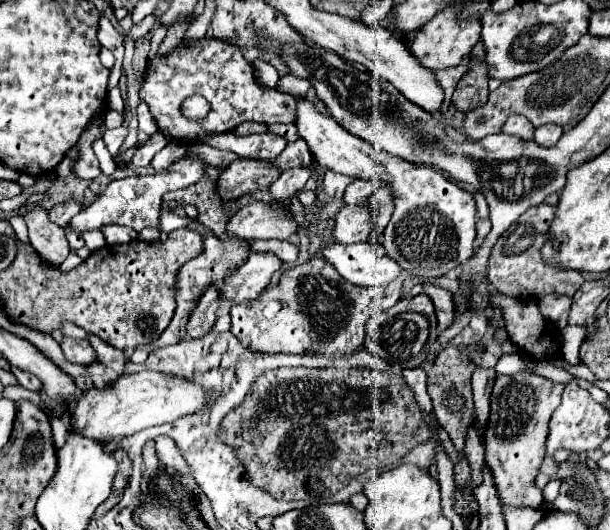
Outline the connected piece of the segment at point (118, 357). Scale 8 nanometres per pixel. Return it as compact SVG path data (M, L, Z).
M89 336L89 342L95 346L95 352L97 352L99 362L103 362L103 364L109 366L109 368L113 368L119 376L125 374L125 372L123 372L123 366L125 366L125 360L127 360L127 358L125 358L125 354L123 354L121 350L109 346L107 342L103 342L103 340L97 338L97 336Z

